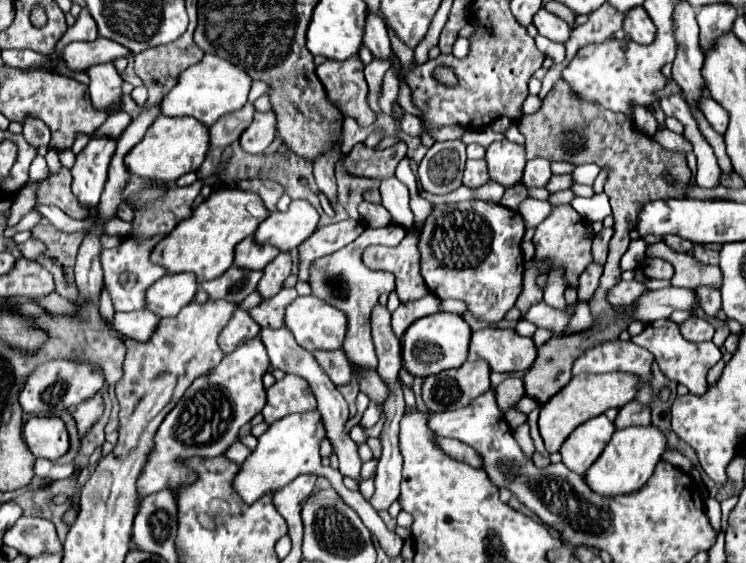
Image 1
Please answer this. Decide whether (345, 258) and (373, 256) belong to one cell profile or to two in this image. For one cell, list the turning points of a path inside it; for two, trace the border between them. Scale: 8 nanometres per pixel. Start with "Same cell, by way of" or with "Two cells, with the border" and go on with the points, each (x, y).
Two cells, with the border (395, 290), (396, 276), (389, 271), (370, 269), (363, 262), (363, 252), (369, 246), (398, 245), (406, 236), (407, 229)

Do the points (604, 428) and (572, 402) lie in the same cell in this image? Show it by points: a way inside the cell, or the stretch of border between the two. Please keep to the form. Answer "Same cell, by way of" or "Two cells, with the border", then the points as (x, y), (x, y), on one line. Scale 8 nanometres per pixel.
Two cells, with the border (559, 451), (568, 435), (571, 435), (572, 431), (576, 430), (576, 427), (588, 422), (590, 419), (605, 414)

